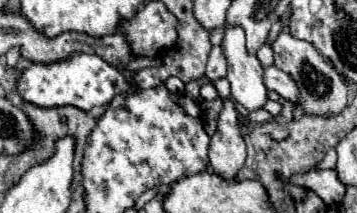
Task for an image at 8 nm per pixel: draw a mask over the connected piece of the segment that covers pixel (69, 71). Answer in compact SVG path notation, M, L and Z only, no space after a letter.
M72 54L68 60L54 62L54 64L32 64L28 70L20 74L18 92L26 102L36 106L54 108L54 106L76 106L82 110L92 110L100 104L110 104L114 96L126 92L138 92L134 84L130 84L124 74L112 68L96 54Z

